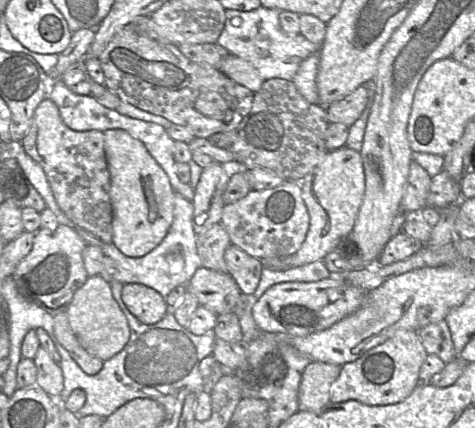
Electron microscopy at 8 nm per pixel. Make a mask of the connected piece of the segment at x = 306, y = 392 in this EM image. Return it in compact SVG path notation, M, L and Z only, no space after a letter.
M310 361L303 371L298 401L300 410L319 411L330 403L330 386L337 379L341 366Z

